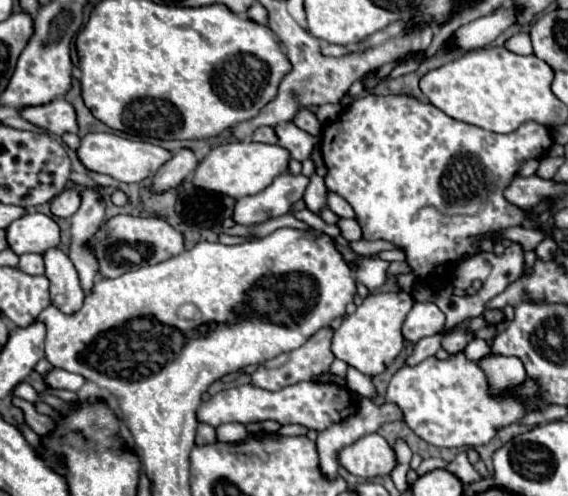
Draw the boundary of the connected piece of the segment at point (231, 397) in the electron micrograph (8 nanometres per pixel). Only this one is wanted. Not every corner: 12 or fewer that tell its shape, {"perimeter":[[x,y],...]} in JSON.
{"perimeter":[[298,382],[278,392],[220,390],[196,420],[278,420],[318,432],[354,414],[340,386]]}

